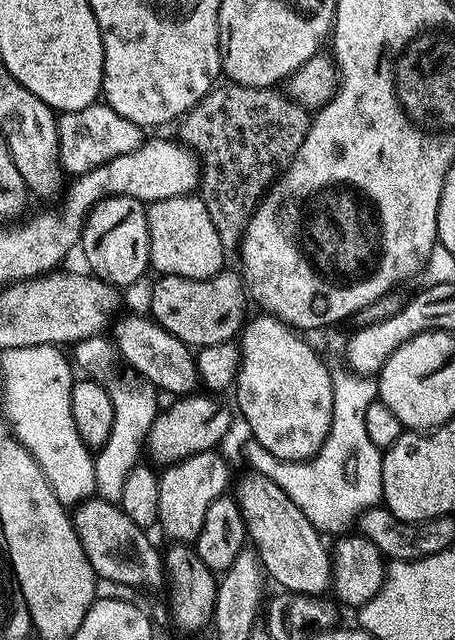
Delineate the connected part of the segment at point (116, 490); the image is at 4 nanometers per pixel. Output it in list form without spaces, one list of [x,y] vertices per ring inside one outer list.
[[[97,334],[74,344],[73,359],[78,366],[80,363],[87,370],[84,372],[90,378],[107,390],[113,401],[113,433],[109,433],[109,441],[105,441],[105,445],[94,452],[93,458],[95,495],[118,505],[121,493],[125,490],[125,477],[129,477],[129,473],[140,462],[139,454],[145,451],[147,434],[150,433],[153,421],[161,410],[161,404],[157,388],[121,361],[121,356],[110,338],[103,338],[102,334]]]

